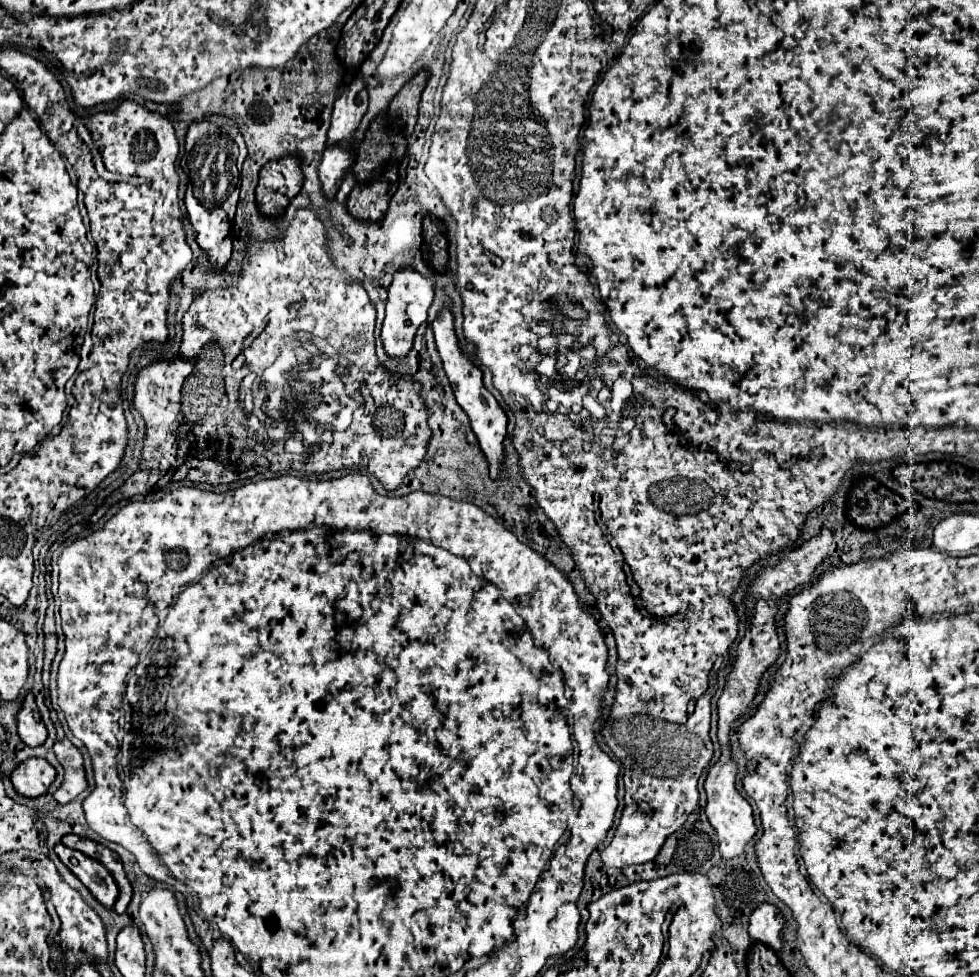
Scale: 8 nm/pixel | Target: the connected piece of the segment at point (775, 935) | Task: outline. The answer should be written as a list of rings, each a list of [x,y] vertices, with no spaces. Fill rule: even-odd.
[[[761,903],[749,917],[749,935],[773,951],[781,949],[781,929],[783,915],[771,903]]]

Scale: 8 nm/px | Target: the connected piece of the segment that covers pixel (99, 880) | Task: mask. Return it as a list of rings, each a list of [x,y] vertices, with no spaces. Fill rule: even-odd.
[[[63,843],[55,845],[57,857],[77,875],[77,879],[91,891],[91,895],[105,907],[113,907],[119,891],[113,875],[95,859],[65,847]]]

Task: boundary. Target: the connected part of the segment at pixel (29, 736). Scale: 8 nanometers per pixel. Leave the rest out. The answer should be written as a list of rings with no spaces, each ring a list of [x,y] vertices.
[[[31,691],[25,695],[23,707],[17,713],[17,733],[19,733],[21,741],[27,743],[29,747],[39,747],[47,739],[47,729],[41,721],[41,715],[37,711],[35,697]]]

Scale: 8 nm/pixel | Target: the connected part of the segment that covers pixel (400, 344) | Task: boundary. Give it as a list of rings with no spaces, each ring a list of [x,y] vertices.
[[[403,267],[403,269],[399,269],[399,273],[395,273],[393,283],[389,285],[389,299],[387,299],[385,321],[383,321],[383,329],[381,329],[381,339],[383,339],[385,351],[391,357],[405,357],[409,353],[409,349],[413,347],[413,337],[415,337],[419,325],[427,319],[427,309],[433,301],[433,293],[435,293],[433,279],[419,275],[415,269]]]

